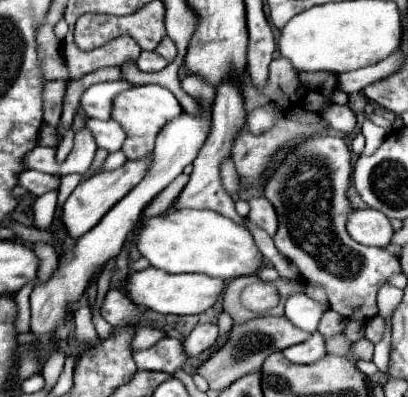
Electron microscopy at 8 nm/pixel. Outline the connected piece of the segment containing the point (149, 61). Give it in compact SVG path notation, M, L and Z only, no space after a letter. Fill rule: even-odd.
M142 51L140 57L136 59L136 65L140 71L160 71L168 65L168 61L160 55L156 55L154 51Z

